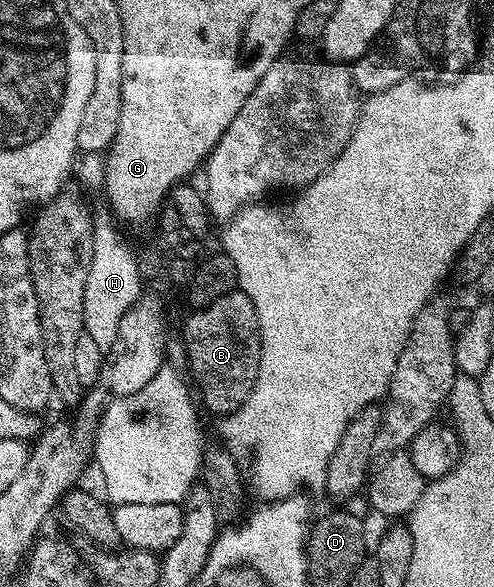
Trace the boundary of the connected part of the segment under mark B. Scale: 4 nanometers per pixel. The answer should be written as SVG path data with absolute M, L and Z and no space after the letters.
M242 291L221 295L209 307L194 310L183 325L181 340L187 351L186 368L195 376L198 400L211 413L236 413L249 399L259 374L261 339L257 311Z

